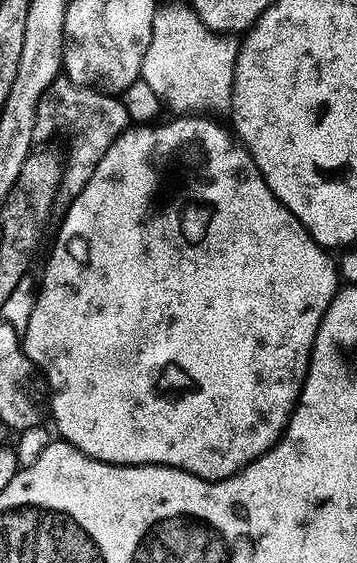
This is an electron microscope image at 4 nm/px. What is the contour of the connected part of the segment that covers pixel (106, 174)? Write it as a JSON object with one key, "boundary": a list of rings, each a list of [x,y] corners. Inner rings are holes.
{"boundary":[[[173,117],[173,120],[171,120],[171,121],[170,121],[170,123],[161,123],[161,122],[158,122],[158,123],[157,123],[157,124],[156,124],[156,125],[133,125],[133,126],[130,126],[130,127],[129,127],[129,128],[128,128],[128,129],[126,129],[126,130],[125,130],[125,131],[124,131],[124,132],[123,132],[123,133],[122,133],[122,135],[121,135],[121,136],[120,136],[120,137],[118,137],[118,138],[117,138],[117,139],[116,139],[116,140],[115,140],[115,141],[114,141],[114,142],[113,142],[113,144],[112,144],[112,145],[111,145],[111,149],[107,149],[107,153],[103,153],[103,161],[99,161],[99,165],[95,165],[95,173],[91,173],[91,181],[87,181],[87,185],[86,185],[86,186],[85,186],[85,187],[84,187],[84,188],[83,188],[83,189],[82,189],[82,190],[81,190],[81,191],[80,191],[80,193],[78,193],[78,195],[77,195],[77,196],[76,196],[76,197],[74,197],[74,199],[73,199],[73,202],[72,202],[72,203],[70,203],[70,204],[68,204],[68,206],[66,206],[66,207],[65,207],[65,208],[64,208],[64,210],[65,210],[65,220],[63,220],[63,221],[62,221],[62,223],[61,223],[61,228],[59,228],[59,229],[58,229],[58,231],[57,231],[57,240],[55,240],[55,241],[54,241],[54,243],[53,243],[53,252],[51,252],[51,253],[50,253],[50,255],[49,255],[49,260],[47,260],[47,261],[46,261],[46,263],[45,263],[45,272],[43,272],[43,273],[42,273],[42,275],[41,275],[41,283],[40,283],[40,279],[39,279],[39,286],[38,286],[38,287],[37,287],[37,288],[36,288],[36,292],[37,292],[37,300],[36,300],[36,301],[35,301],[35,305],[34,305],[34,306],[33,306],[33,308],[32,308],[32,309],[31,309],[31,321],[27,321],[27,329],[26,329],[26,330],[25,330],[25,332],[23,332],[23,350],[24,350],[24,353],[25,353],[25,355],[26,355],[26,356],[27,356],[27,357],[28,357],[28,358],[29,358],[29,359],[30,359],[30,360],[31,360],[31,362],[32,362],[32,363],[33,363],[33,364],[34,364],[34,366],[35,366],[35,367],[36,367],[36,368],[37,368],[37,370],[38,370],[38,372],[40,372],[40,374],[41,374],[41,375],[42,375],[42,376],[43,376],[43,379],[44,379],[44,382],[45,382],[45,383],[46,383],[46,384],[47,384],[47,382],[49,382],[49,387],[50,387],[50,389],[51,389],[51,390],[53,390],[53,419],[54,419],[54,421],[55,421],[55,422],[57,422],[57,431],[58,431],[58,433],[59,433],[59,434],[61,434],[61,435],[58,435],[58,436],[60,436],[60,438],[61,438],[61,439],[62,439],[62,440],[64,440],[64,442],[67,442],[67,443],[70,443],[70,444],[71,444],[71,446],[73,446],[73,447],[78,447],[78,449],[80,449],[80,450],[81,450],[81,451],[82,451],[82,452],[83,452],[83,454],[85,454],[85,455],[90,455],[90,456],[91,456],[91,457],[92,457],[92,458],[93,458],[93,459],[101,459],[101,460],[102,460],[102,461],[104,461],[104,462],[105,462],[105,463],[119,463],[119,464],[122,464],[122,465],[160,465],[160,466],[163,466],[163,467],[178,467],[178,468],[179,468],[179,469],[180,469],[180,471],[186,471],[186,472],[187,472],[187,473],[191,473],[191,474],[192,474],[192,475],[194,475],[194,476],[195,476],[195,477],[199,477],[199,478],[200,478],[200,479],[208,479],[208,480],[210,480],[210,481],[212,481],[212,480],[215,480],[215,479],[226,479],[226,478],[227,478],[227,477],[231,477],[231,476],[232,476],[232,475],[236,475],[236,474],[237,474],[237,472],[239,472],[239,471],[241,471],[241,470],[243,470],[243,468],[244,468],[244,467],[246,467],[246,466],[247,466],[247,465],[248,465],[248,463],[253,463],[253,462],[255,462],[255,460],[257,460],[257,458],[258,458],[258,457],[260,457],[260,456],[261,456],[261,455],[263,455],[263,454],[265,454],[265,452],[266,452],[266,451],[270,451],[270,449],[272,449],[272,447],[273,447],[273,444],[274,444],[274,443],[276,443],[276,442],[277,442],[277,440],[278,440],[278,439],[280,439],[280,437],[281,437],[281,432],[282,432],[282,431],[284,431],[284,429],[285,429],[285,427],[286,427],[286,425],[288,425],[288,424],[289,424],[289,415],[290,415],[290,414],[291,414],[291,412],[292,412],[292,411],[293,411],[293,406],[295,406],[295,404],[297,404],[297,398],[299,398],[299,397],[300,397],[300,396],[301,396],[301,390],[302,390],[302,389],[303,389],[303,385],[304,385],[304,384],[305,384],[305,374],[306,374],[306,373],[307,373],[307,369],[308,369],[308,368],[309,368],[309,355],[310,355],[310,354],[311,354],[311,353],[312,353],[312,351],[313,351],[313,342],[314,342],[314,341],[315,341],[315,337],[316,337],[316,336],[317,336],[317,334],[318,334],[318,333],[319,333],[319,329],[320,329],[320,328],[321,328],[321,322],[322,322],[322,321],[323,321],[323,320],[325,320],[325,314],[326,314],[326,313],[327,313],[327,309],[328,309],[328,308],[329,308],[329,306],[330,306],[330,305],[331,305],[331,303],[332,303],[332,301],[333,301],[333,299],[334,299],[334,298],[336,298],[336,296],[337,296],[337,294],[338,294],[338,292],[339,292],[339,285],[337,285],[337,283],[338,283],[338,284],[339,284],[339,267],[338,267],[338,264],[337,264],[337,263],[336,263],[336,262],[335,262],[335,259],[332,259],[332,257],[331,257],[331,256],[329,256],[329,255],[332,255],[332,254],[330,254],[330,252],[329,252],[329,251],[328,251],[328,250],[326,250],[326,248],[324,248],[324,247],[321,247],[321,246],[319,246],[319,244],[318,244],[318,243],[316,243],[316,242],[315,242],[315,240],[313,240],[313,238],[312,238],[312,237],[311,237],[311,233],[307,233],[307,229],[306,229],[306,228],[305,228],[305,227],[304,227],[304,226],[303,226],[303,224],[302,224],[302,223],[300,223],[300,221],[299,221],[299,220],[297,220],[297,218],[295,218],[295,216],[294,216],[294,215],[293,215],[293,214],[291,214],[291,212],[289,212],[289,210],[287,210],[287,209],[286,209],[286,208],[285,208],[285,207],[284,207],[284,206],[283,206],[283,204],[281,204],[281,202],[280,202],[280,201],[279,201],[279,200],[278,200],[278,199],[277,199],[277,198],[276,198],[276,197],[275,197],[275,193],[271,193],[271,189],[270,189],[270,188],[269,188],[269,186],[268,186],[268,185],[267,185],[267,181],[263,181],[263,177],[262,177],[262,176],[261,176],[261,174],[260,174],[260,173],[259,173],[259,169],[258,169],[258,168],[257,168],[257,166],[256,166],[256,165],[255,165],[255,161],[254,161],[254,160],[253,160],[253,158],[252,158],[252,157],[251,157],[251,156],[250,156],[250,155],[249,155],[249,153],[248,153],[248,151],[246,151],[246,150],[245,150],[245,148],[244,148],[244,146],[242,146],[242,144],[241,144],[241,143],[240,143],[240,142],[238,142],[238,140],[237,140],[237,139],[236,139],[236,138],[234,138],[234,136],[233,136],[233,135],[232,135],[232,134],[230,134],[230,132],[229,132],[229,131],[228,131],[228,130],[226,130],[226,131],[227,131],[227,132],[225,132],[225,131],[224,131],[224,129],[223,129],[223,128],[221,128],[221,127],[220,127],[220,125],[219,125],[219,124],[217,124],[217,123],[212,123],[212,121],[211,121],[211,120],[209,120],[209,119],[199,119],[199,118],[203,118],[203,117]]]}

